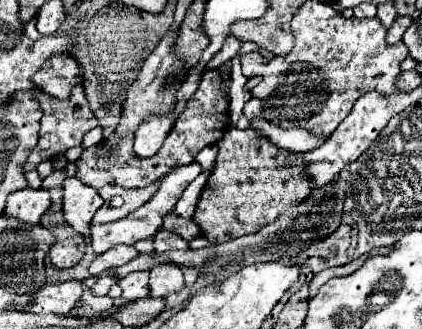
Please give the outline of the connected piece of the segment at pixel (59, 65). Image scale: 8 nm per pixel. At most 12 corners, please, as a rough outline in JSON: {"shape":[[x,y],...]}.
{"shape":[[54,55],[32,81],[66,99],[82,77],[70,55]]}

